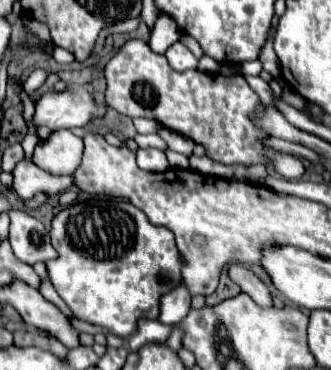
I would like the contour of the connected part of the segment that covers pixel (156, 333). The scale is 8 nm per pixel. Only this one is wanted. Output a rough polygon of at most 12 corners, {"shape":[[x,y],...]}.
{"shape":[[140,318],[128,338],[130,352],[144,344],[166,342],[170,326]]}

